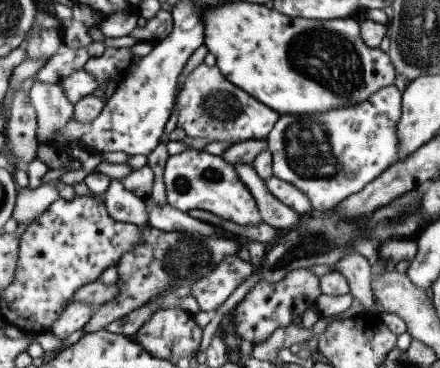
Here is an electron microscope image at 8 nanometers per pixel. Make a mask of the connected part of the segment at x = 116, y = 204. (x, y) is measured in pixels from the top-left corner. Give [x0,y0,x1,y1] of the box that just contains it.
[102,178,147,226]

